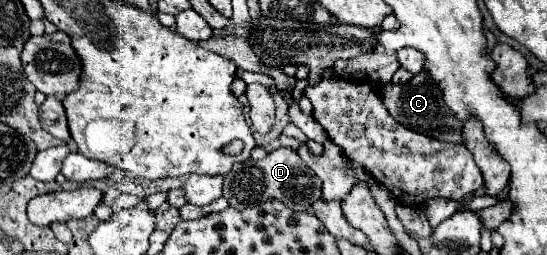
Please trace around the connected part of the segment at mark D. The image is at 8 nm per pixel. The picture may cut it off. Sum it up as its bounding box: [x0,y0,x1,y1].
[223,148,321,210]

